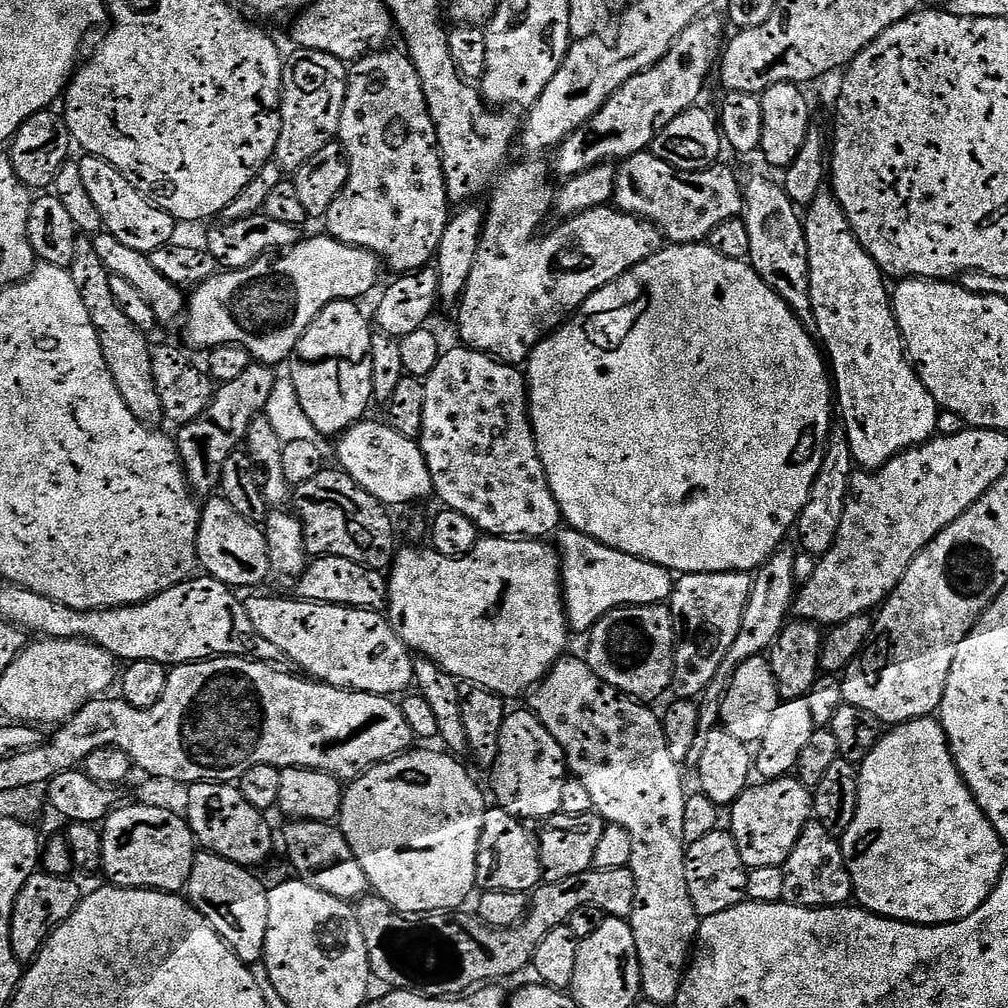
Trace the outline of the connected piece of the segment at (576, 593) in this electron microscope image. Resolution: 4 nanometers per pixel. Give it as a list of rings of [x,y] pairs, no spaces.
[[[565,527],[559,536],[564,610],[568,613],[568,627],[573,633],[587,633],[606,613],[615,608],[633,608],[671,601],[674,576],[668,569],[622,550],[614,550],[574,528]]]

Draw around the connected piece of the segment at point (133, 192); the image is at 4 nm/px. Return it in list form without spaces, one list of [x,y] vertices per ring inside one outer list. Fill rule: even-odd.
[[[81,155],[78,163],[82,170],[82,183],[90,194],[98,214],[102,214],[103,231],[109,232],[122,246],[130,246],[130,250],[149,254],[166,248],[173,243],[172,236],[178,228],[178,221],[166,210],[144,197],[133,184],[123,176],[110,162],[97,156]]]

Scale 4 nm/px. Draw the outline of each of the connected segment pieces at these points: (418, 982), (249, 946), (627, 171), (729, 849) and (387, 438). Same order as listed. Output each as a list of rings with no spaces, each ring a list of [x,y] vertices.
[[[631,867],[618,869],[589,870],[574,878],[562,878],[558,882],[544,882],[530,896],[528,917],[517,928],[492,928],[472,918],[469,924],[460,920],[451,920],[448,914],[424,914],[419,918],[409,918],[403,912],[381,900],[375,894],[369,894],[355,905],[354,911],[362,926],[362,938],[366,938],[368,961],[373,977],[380,980],[389,989],[401,988],[407,992],[420,992],[423,996],[463,996],[489,982],[503,981],[503,976],[512,976],[515,972],[526,969],[532,963],[532,955],[538,950],[542,938],[550,930],[565,927],[568,920],[579,908],[588,908],[593,904],[604,911],[605,917],[616,916],[619,920],[628,920],[634,910],[634,874]]]
[[[197,851],[196,861],[188,879],[187,899],[206,922],[232,947],[236,957],[249,966],[261,963],[270,922],[268,888],[255,871],[216,856],[212,852]]]
[[[645,150],[619,161],[612,200],[619,211],[654,225],[668,244],[704,242],[714,226],[739,217],[742,212],[741,181],[736,181],[730,169],[720,167],[687,172]]]
[[[717,830],[714,834],[706,834],[706,838],[687,845],[684,865],[686,886],[690,890],[690,898],[694,902],[697,916],[703,918],[722,914],[722,910],[730,910],[745,903],[749,868],[742,862],[742,854],[738,854],[738,846],[731,831]]]
[[[365,418],[360,423],[353,424],[351,428],[341,432],[335,444],[337,460],[335,463],[350,478],[354,478],[354,482],[358,482],[358,486],[365,488],[374,498],[382,501],[384,505],[412,504],[417,502],[416,500],[424,500],[427,496],[431,497],[433,495],[430,470],[426,466],[426,460],[419,443],[413,437],[398,434],[398,430],[394,430],[387,422],[380,421],[379,424],[376,420]]]

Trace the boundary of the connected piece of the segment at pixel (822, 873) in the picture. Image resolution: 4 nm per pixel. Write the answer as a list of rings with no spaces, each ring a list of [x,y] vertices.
[[[809,822],[805,826],[790,858],[782,867],[786,878],[783,903],[803,908],[838,908],[853,899],[852,879],[844,861],[841,841],[818,822]]]

